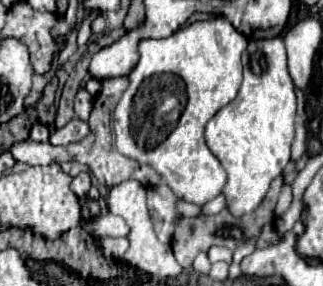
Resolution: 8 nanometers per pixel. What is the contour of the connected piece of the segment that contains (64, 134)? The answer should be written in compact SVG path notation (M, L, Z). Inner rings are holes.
M74 117L62 129L56 129L50 135L50 143L52 145L68 145L68 143L84 139L86 135L88 135L88 123L82 121L82 119L78 119L78 117Z

